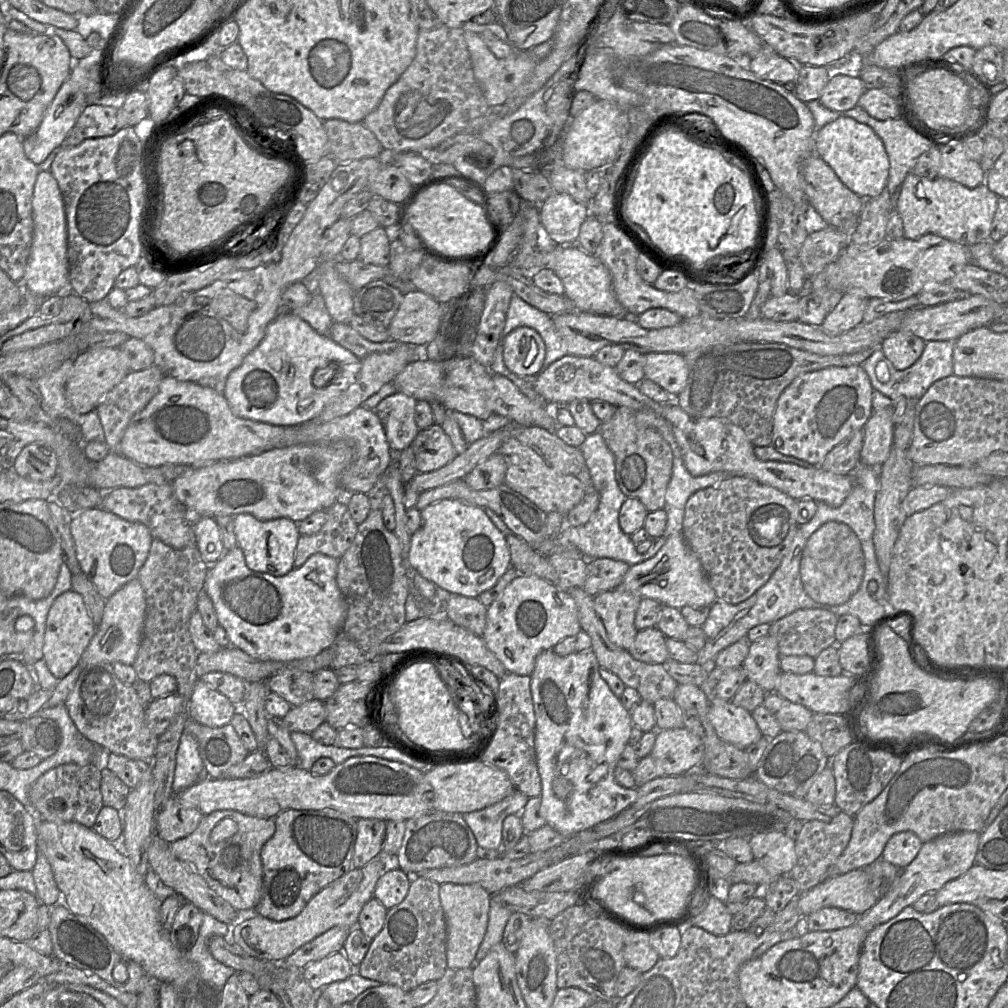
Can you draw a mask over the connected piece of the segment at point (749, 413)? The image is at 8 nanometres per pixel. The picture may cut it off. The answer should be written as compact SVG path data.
M735 342L697 349L682 355L688 366L688 380L675 402L692 418L725 418L741 427L752 445L767 447L772 442L777 401L795 378L831 367L861 366L877 350L882 350L881 344L854 354L823 356L766 342Z

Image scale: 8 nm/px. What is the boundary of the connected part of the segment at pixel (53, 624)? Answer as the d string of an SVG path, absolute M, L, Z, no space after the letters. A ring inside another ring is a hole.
M71 589L54 600L46 619L43 659L55 678L64 678L78 664L95 630L96 627L80 594Z

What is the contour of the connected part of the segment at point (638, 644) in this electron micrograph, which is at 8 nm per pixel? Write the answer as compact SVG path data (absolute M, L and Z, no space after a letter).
M657 627L638 631L628 652L634 659L649 664L664 664L669 659L666 636Z

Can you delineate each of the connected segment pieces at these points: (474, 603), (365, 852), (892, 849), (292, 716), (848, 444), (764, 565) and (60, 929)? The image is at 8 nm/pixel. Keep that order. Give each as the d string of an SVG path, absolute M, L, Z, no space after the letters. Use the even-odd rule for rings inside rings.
M452 594L444 604L448 619L455 624L482 636L486 626L487 607L477 597L465 597Z
M380 819L357 820L357 838L352 857L353 868L365 866L380 856L386 836L387 822Z
M902 831L894 834L888 840L881 857L903 869L916 858L922 844L922 841L913 832Z
M312 699L300 706L293 706L282 721L290 732L311 733L326 721L324 702Z
M864 430L853 432L826 455L820 467L838 475L852 473L860 462L860 452L863 442Z
M733 476L688 499L681 533L699 558L717 599L737 605L779 567L798 529L796 519L797 500L754 479Z
M63 902L50 907L50 923L48 929L52 939L53 956L65 964L98 975L122 991L136 994L139 982L143 975L146 974L141 966L134 961L124 960L102 934L94 929L85 919L72 913ZM120 962L125 962L128 972L128 979L124 983L117 982L112 975L115 965Z

